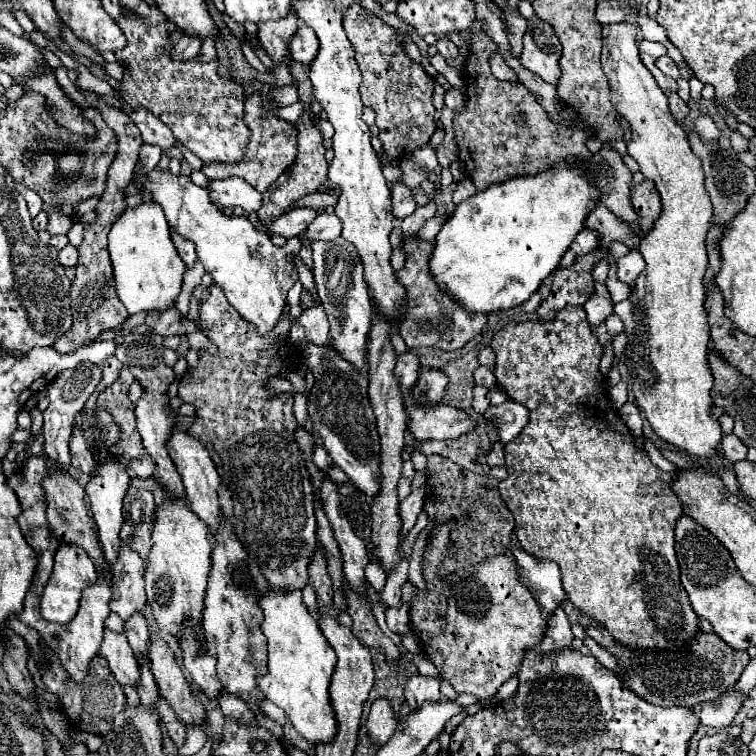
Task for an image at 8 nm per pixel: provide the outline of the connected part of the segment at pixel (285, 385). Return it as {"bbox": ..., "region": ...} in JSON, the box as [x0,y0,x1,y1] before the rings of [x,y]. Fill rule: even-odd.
{"bbox":[266,377,295,393],"region":[[[272,377],[272,380],[269,379],[266,383],[266,388],[271,393],[295,393],[295,389],[291,382],[285,378]]]}

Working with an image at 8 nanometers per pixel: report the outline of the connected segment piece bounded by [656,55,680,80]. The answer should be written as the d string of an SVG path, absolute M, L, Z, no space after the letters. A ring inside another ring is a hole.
M668 55L657 58L656 65L663 73L669 75L673 79L677 80L680 78L680 72L676 64Z

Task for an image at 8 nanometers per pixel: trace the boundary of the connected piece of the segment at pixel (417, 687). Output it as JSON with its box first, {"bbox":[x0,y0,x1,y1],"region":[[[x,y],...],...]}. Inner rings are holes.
{"bbox":[404,677,440,711],"region":[[[408,677],[408,683],[404,687],[406,703],[410,705],[410,711],[416,711],[424,701],[438,701],[440,699],[440,679],[438,677]]]}

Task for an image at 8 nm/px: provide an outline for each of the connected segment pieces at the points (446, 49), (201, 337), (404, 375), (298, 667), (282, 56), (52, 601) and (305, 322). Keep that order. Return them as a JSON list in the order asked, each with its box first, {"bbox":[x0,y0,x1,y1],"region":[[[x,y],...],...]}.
[{"bbox":[436,37,458,61],"region":[[[446,37],[444,39],[438,39],[438,43],[436,43],[436,49],[438,49],[438,53],[448,61],[448,59],[454,59],[458,54],[457,47],[452,45],[452,41],[448,41]]]},{"bbox":[186,331,214,351],"region":[[[202,331],[186,333],[186,339],[188,339],[188,345],[190,345],[192,349],[208,349],[208,351],[214,349],[214,347],[208,343],[208,337],[206,337]]]},{"bbox":[394,351,420,391],"region":[[[408,351],[408,353],[404,353],[404,355],[398,357],[398,363],[396,363],[394,373],[396,373],[396,377],[400,381],[400,387],[404,391],[410,389],[416,383],[418,369],[420,369],[420,361],[418,361],[418,355],[416,353]]]},{"bbox":[258,591,336,743],"region":[[[268,591],[258,601],[264,621],[262,633],[268,639],[268,673],[258,677],[258,687],[266,699],[286,711],[296,731],[312,743],[332,741],[336,735],[336,717],[330,705],[330,677],[336,667],[336,653],[328,647],[316,619],[302,603],[302,591]]]},{"bbox":[258,11,298,63],"region":[[[288,11],[288,17],[280,21],[264,21],[258,25],[258,39],[274,63],[280,61],[290,63],[288,39],[296,33],[296,29],[298,29],[298,17],[292,11]]]},{"bbox":[40,545,96,625],"region":[[[60,545],[54,555],[54,571],[42,595],[42,607],[40,607],[42,617],[46,621],[60,623],[60,625],[66,625],[68,621],[72,621],[72,617],[78,611],[82,589],[90,585],[90,579],[96,579],[96,567],[94,567],[94,561],[88,557],[88,553],[78,545]]]},{"bbox":[300,305,328,345],"region":[[[316,305],[300,315],[300,325],[306,331],[306,341],[314,345],[328,345],[328,319],[322,305]]]}]

